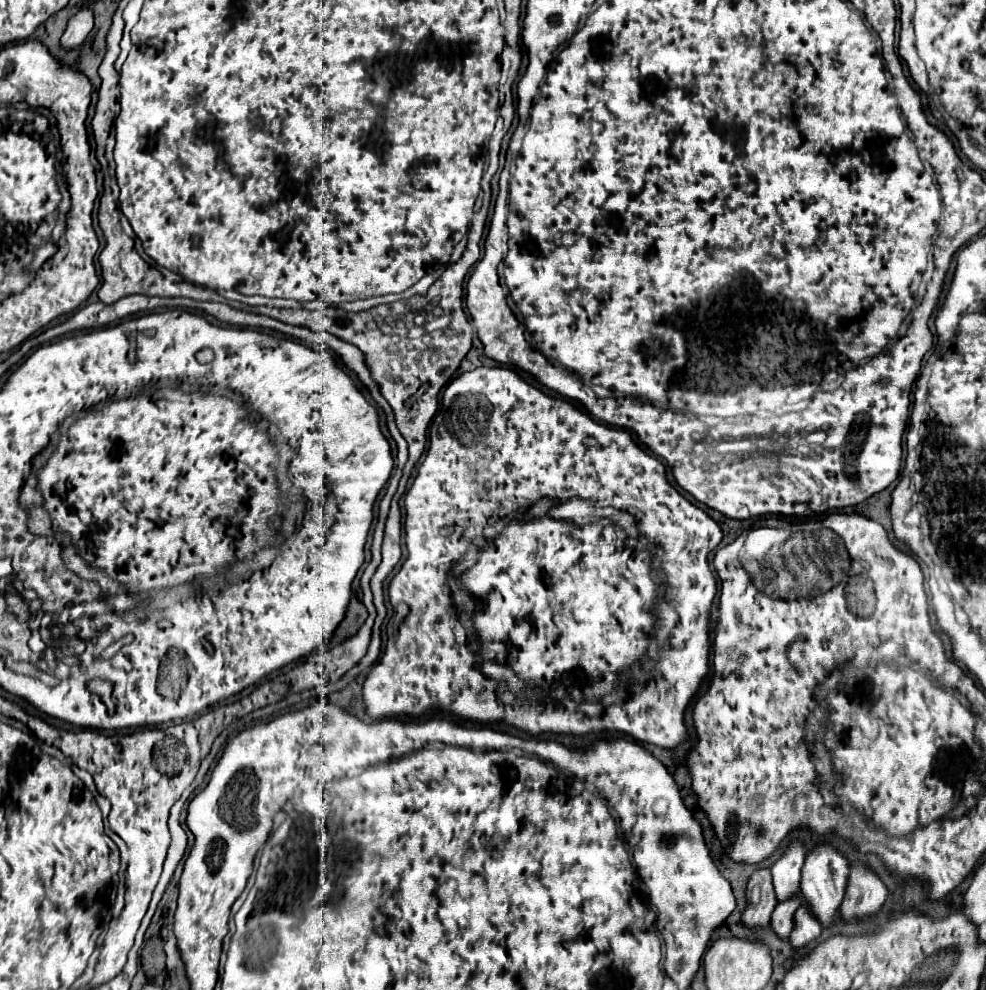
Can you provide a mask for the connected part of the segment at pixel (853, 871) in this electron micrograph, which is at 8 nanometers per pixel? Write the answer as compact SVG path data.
M865 861L849 863L849 879L841 903L841 915L851 921L881 911L887 899L887 887Z

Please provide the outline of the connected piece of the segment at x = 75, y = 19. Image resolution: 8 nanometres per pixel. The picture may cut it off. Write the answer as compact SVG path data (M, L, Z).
M79 9L71 19L69 19L69 25L61 37L61 45L65 49L73 49L73 47L79 47L87 33L93 29L93 11L91 9Z

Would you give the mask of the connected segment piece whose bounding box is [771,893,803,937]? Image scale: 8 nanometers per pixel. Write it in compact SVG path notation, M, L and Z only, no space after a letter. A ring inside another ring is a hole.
M791 895L789 899L777 903L773 915L771 915L771 925L775 929L775 933L779 937L789 937L791 929L793 929L793 913L797 911L797 907L801 905L801 895Z

